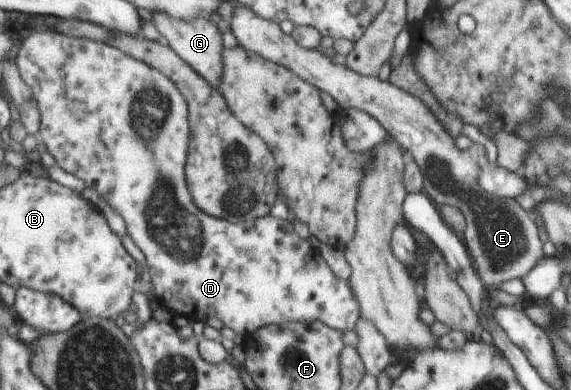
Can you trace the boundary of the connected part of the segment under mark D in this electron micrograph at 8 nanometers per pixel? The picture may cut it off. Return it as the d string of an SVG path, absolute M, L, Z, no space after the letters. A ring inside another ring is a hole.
M35 31L31 33L22 43L22 47L16 57L16 63L20 68L21 76L30 86L42 114L42 125L38 135L39 141L43 142L47 147L56 164L68 173L80 178L87 185L87 188L95 189L115 212L124 219L127 235L146 257L146 264L152 277L153 295L162 306L188 319L194 318L193 314L196 310L208 312L209 316L218 318L224 327L233 330L235 334L241 335L255 333L263 325L316 321L322 322L326 327L333 330L354 331L353 327L362 319L360 301L357 300L351 285L345 279L336 279L331 274L329 267L321 258L318 248L308 245L308 241L300 239L295 234L294 223L290 223L286 219L273 218L268 214L251 222L233 224L229 223L228 220L205 214L197 207L192 191L189 189L189 179L186 177L192 142L190 110L186 98L172 80L157 69L150 67L147 63L126 55L123 51L107 42L72 37L57 31Z

